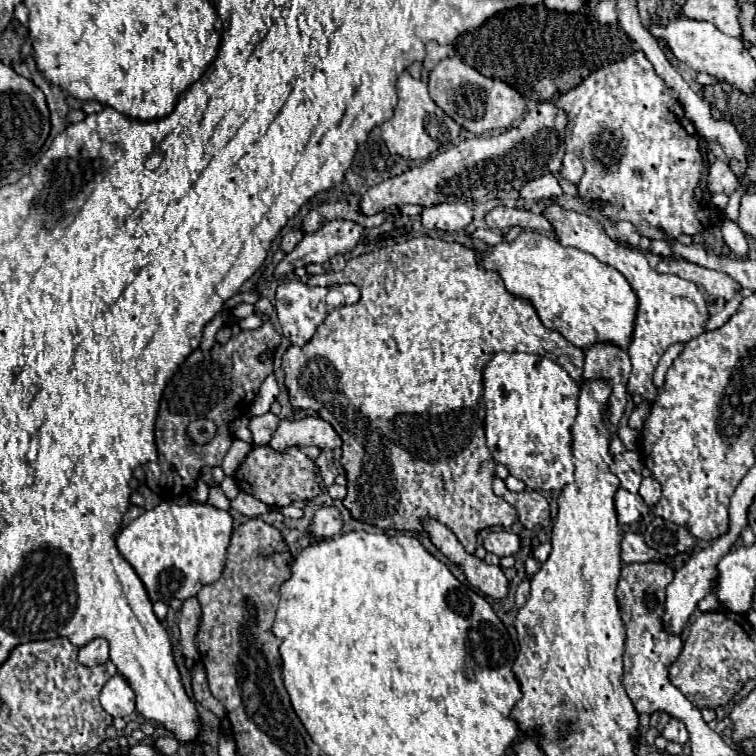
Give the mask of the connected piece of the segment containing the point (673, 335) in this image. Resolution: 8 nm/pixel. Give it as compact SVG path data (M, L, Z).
M557 204L547 206L547 210L543 212L549 222L553 224L553 230L557 234L557 240L563 246L575 246L583 252L593 254L595 258L599 258L601 262L617 268L633 286L633 290L637 292L639 298L639 310L637 310L637 320L635 320L635 330L633 330L633 340L629 346L629 358L633 364L629 382L627 382L627 392L629 394L639 394L643 396L647 402L653 402L657 398L657 388L653 384L653 372L659 364L661 354L677 342L689 342L691 338L697 338L699 334L705 332L705 322L709 320L709 310L707 310L707 302L703 298L703 294L699 292L699 288L689 282L683 280L675 274L659 274L655 272L645 254L631 250L631 248L623 248L621 244L617 244L615 240L611 240L601 224L585 214L577 214L577 212L569 212L563 210Z

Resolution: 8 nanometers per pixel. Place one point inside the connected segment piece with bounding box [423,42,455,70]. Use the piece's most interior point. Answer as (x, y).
(435, 52)

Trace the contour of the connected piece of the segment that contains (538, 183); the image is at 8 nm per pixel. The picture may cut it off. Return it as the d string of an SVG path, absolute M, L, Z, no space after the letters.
M553 174L535 178L521 188L521 198L525 200L545 200L545 198L559 198L563 194L557 178Z

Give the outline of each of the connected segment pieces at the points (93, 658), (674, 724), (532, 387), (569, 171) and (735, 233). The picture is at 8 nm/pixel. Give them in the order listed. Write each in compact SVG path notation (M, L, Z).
M95 638L89 644L85 644L83 648L79 648L79 656L77 656L79 664L83 666L97 666L109 660L109 644L103 638Z
M671 718L671 720L669 720L669 724L667 724L665 730L661 732L661 736L663 736L665 740L677 742L677 744L681 744L681 746L689 740L689 734L687 734L685 724L681 724L681 720L677 720L677 718Z
M499 352L491 358L483 372L485 378L485 434L487 448L491 450L495 462L507 466L509 474L523 480L527 488L537 492L561 490L565 484L573 482L573 452L571 452L571 428L577 416L579 384L569 378L569 374L549 358L537 354L521 352Z
M565 152L565 158L563 158L563 166L561 166L561 176L565 180L569 180L571 184L577 184L583 176L585 168L583 168L583 162L573 154L573 152Z
M724 220L721 226L721 233L725 244L737 258L745 258L749 254L747 238L735 222Z

